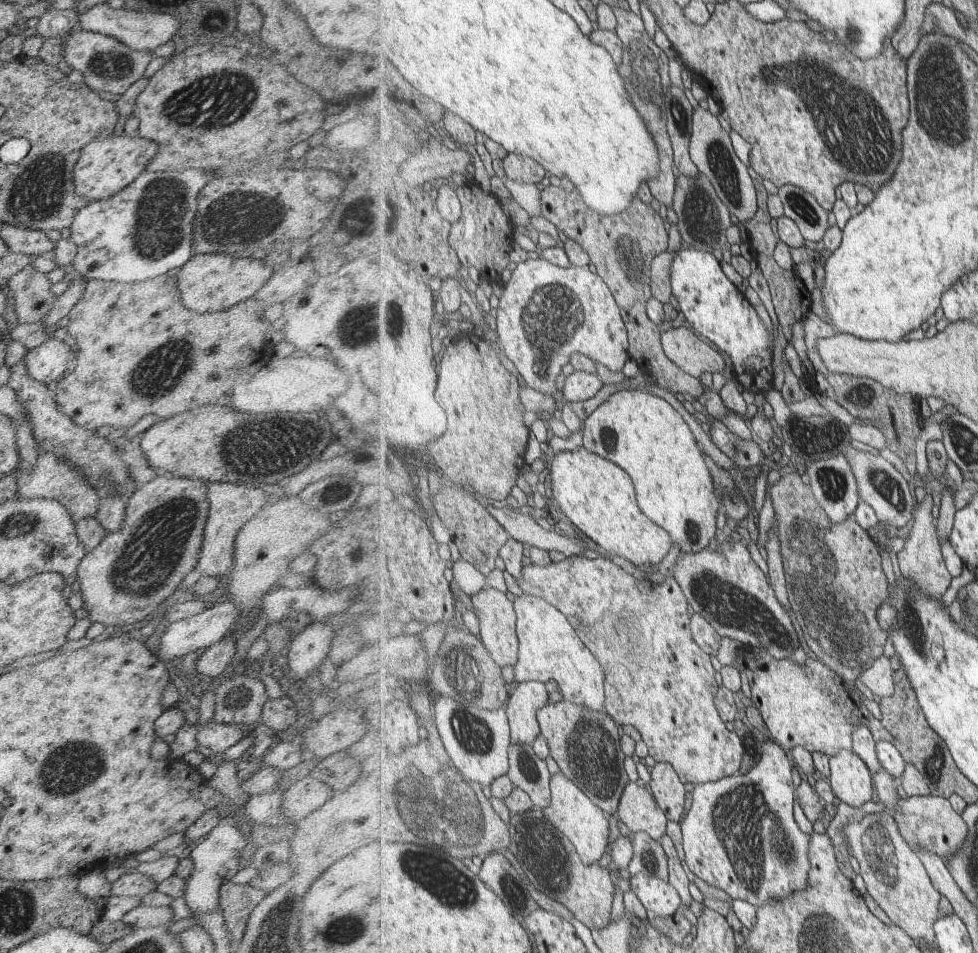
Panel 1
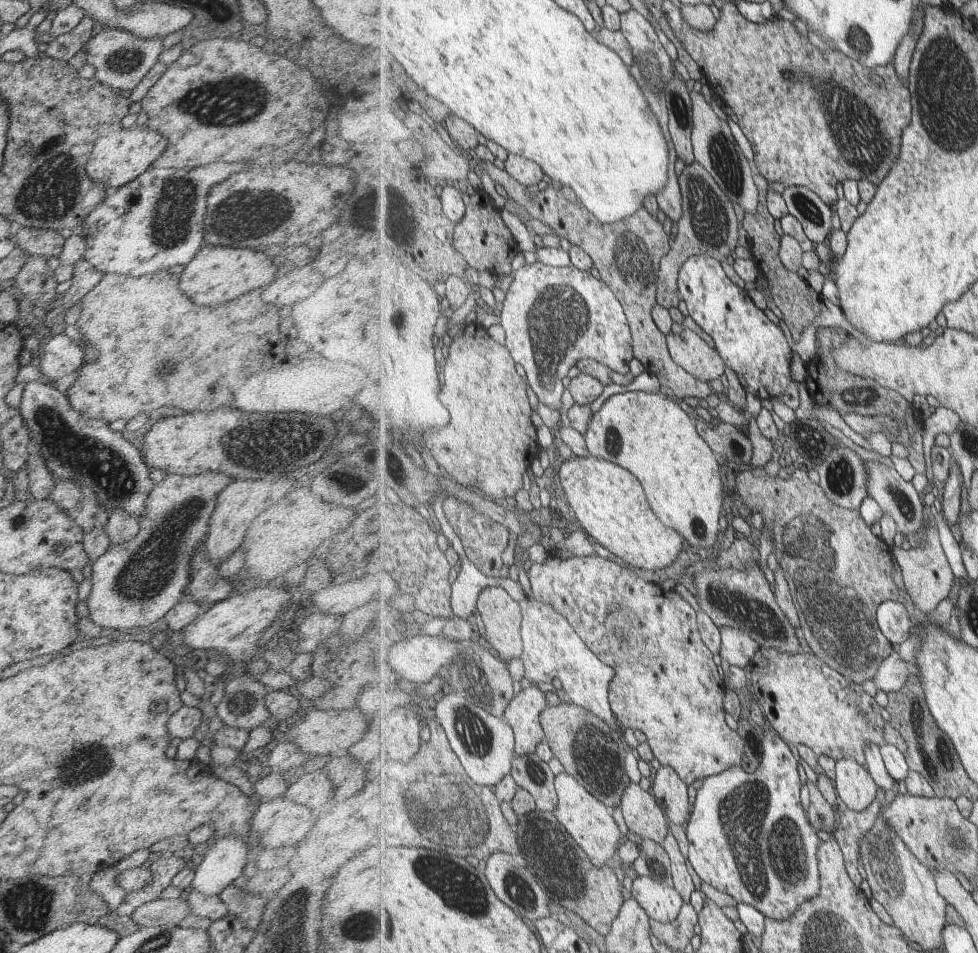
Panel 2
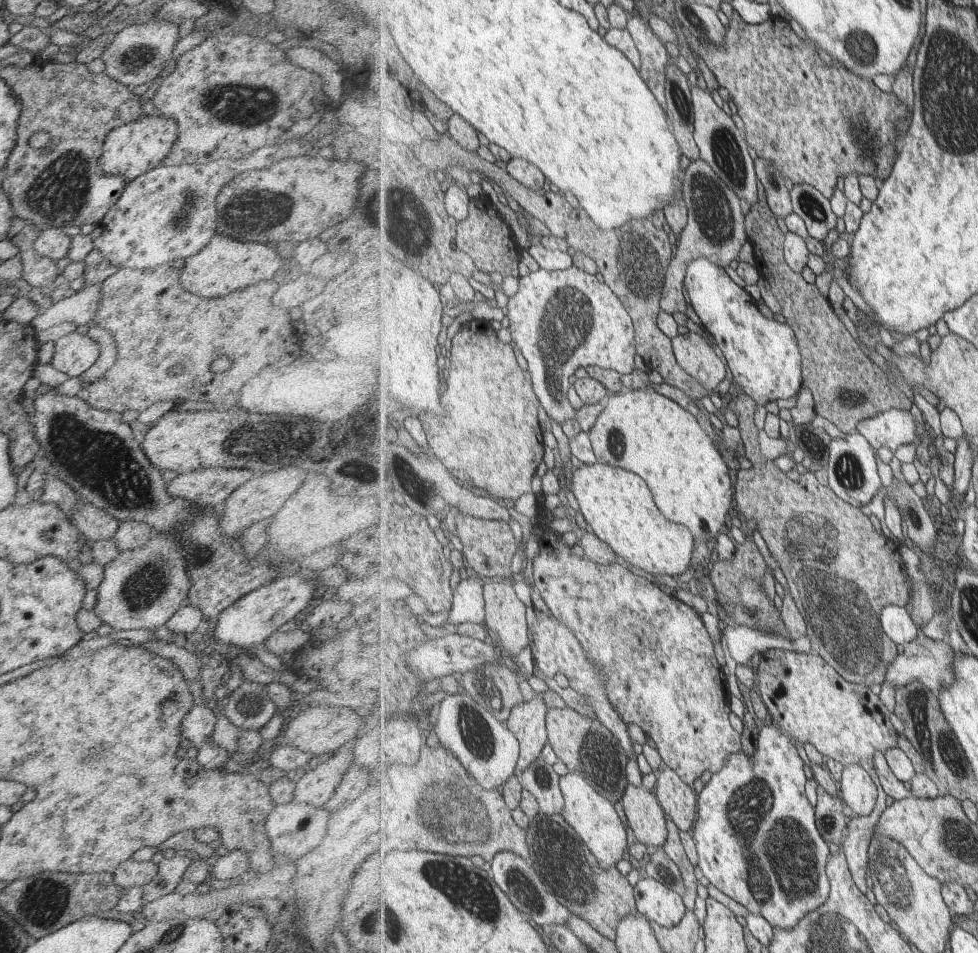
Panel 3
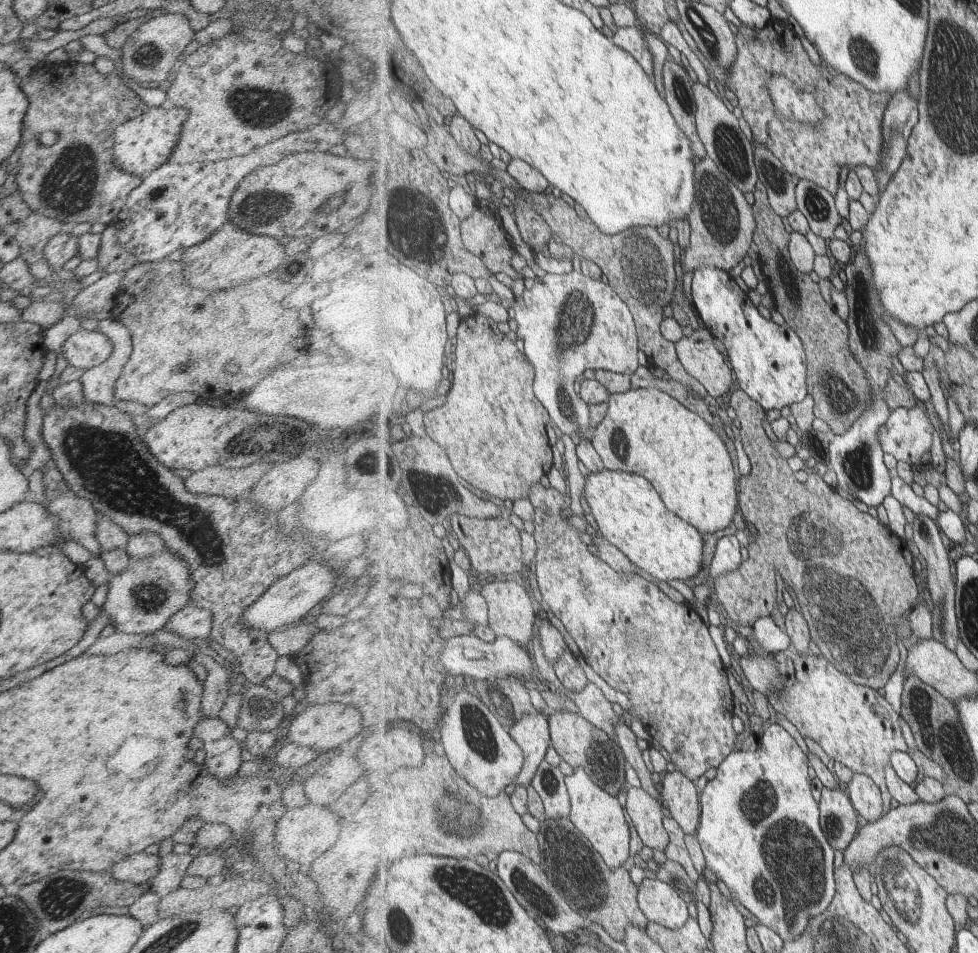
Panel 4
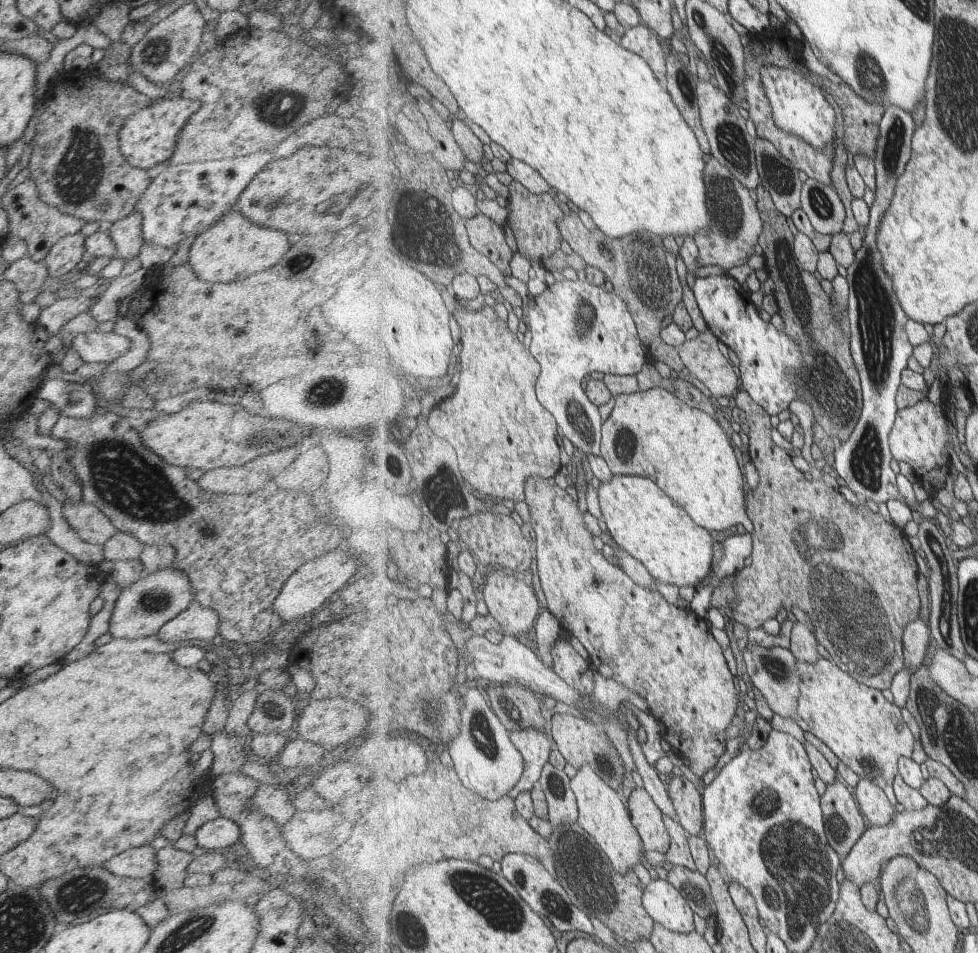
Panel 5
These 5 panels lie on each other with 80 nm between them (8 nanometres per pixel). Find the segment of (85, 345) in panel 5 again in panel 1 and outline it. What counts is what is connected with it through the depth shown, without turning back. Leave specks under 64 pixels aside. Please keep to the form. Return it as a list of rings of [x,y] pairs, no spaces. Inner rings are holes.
[[[49,336],[39,346],[29,350],[23,356],[27,374],[37,382],[46,385],[70,368],[76,356],[70,346],[60,340],[60,336]]]

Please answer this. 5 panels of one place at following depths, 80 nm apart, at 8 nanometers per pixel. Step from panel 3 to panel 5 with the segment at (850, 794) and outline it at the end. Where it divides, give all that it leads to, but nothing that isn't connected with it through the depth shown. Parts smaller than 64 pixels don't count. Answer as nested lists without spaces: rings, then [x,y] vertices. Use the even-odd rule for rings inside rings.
[[[860,779],[856,786],[856,796],[869,823],[884,827],[894,821],[897,814],[894,803],[885,790],[872,780]]]

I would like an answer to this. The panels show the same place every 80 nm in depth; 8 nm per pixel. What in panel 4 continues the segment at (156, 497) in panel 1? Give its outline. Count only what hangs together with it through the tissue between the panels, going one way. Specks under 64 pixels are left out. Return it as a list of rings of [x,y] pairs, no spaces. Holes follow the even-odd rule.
[[[261,462],[249,464],[247,468],[237,468],[237,470],[209,466],[203,470],[193,471],[184,480],[184,487],[193,494],[216,494],[234,499],[247,494],[261,476]],[[158,554],[143,560],[129,558],[128,569],[110,578],[103,604],[114,632],[149,634],[159,630],[178,610],[189,604],[192,588],[190,569],[172,554]]]

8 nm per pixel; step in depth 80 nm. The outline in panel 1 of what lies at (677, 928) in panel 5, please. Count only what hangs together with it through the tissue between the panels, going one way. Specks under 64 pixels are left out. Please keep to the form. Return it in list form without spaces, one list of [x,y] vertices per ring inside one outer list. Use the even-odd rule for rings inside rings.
[[[636,872],[629,880],[632,892],[649,912],[661,918],[673,918],[680,909],[679,892],[661,878]]]

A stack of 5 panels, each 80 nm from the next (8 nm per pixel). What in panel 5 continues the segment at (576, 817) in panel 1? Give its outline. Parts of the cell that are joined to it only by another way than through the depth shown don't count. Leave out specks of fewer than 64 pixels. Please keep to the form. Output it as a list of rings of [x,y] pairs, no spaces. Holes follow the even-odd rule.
[[[585,763],[571,779],[572,789],[578,798],[580,817],[577,823],[591,836],[597,847],[604,852],[612,868],[624,875],[637,866],[645,854],[646,846],[632,821],[629,807],[606,780],[603,780],[589,764]]]

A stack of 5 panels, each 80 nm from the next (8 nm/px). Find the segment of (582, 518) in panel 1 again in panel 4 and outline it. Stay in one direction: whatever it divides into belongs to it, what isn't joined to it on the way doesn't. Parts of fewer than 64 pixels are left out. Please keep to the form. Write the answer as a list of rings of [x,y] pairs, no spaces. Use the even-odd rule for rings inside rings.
[[[605,468],[585,478],[582,492],[597,520],[598,533],[622,550],[643,572],[671,582],[691,580],[702,571],[705,536],[693,523],[674,513],[647,478]]]

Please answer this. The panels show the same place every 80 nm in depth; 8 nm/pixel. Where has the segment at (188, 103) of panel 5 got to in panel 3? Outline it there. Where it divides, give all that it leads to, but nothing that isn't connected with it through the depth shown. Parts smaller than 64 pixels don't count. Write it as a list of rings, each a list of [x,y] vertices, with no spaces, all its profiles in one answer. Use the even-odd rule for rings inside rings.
[[[153,112],[149,115],[142,114],[142,118],[133,119],[117,126],[115,130],[105,138],[103,154],[99,155],[99,167],[107,175],[125,177],[128,181],[137,178],[140,174],[150,171],[161,165],[166,154],[173,148],[176,142],[176,122],[165,115]]]

